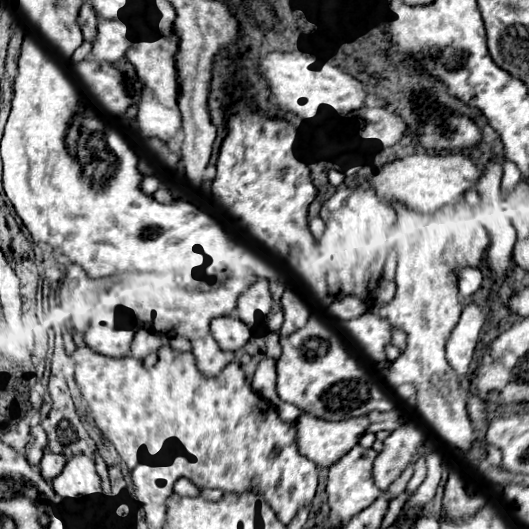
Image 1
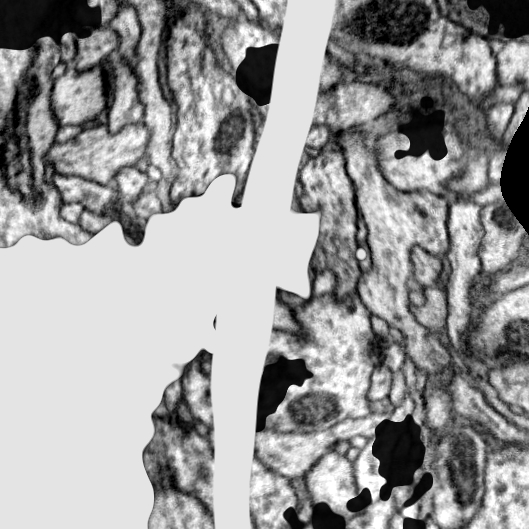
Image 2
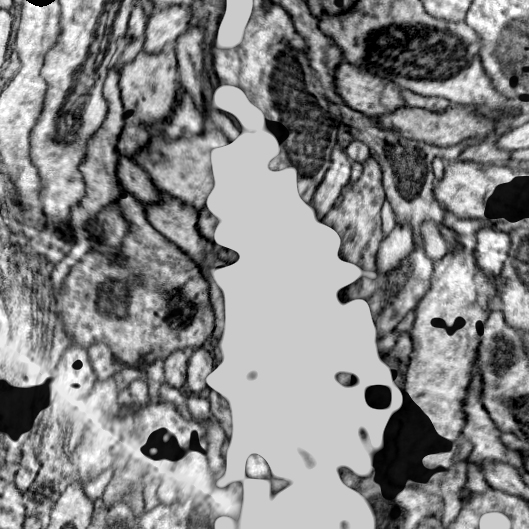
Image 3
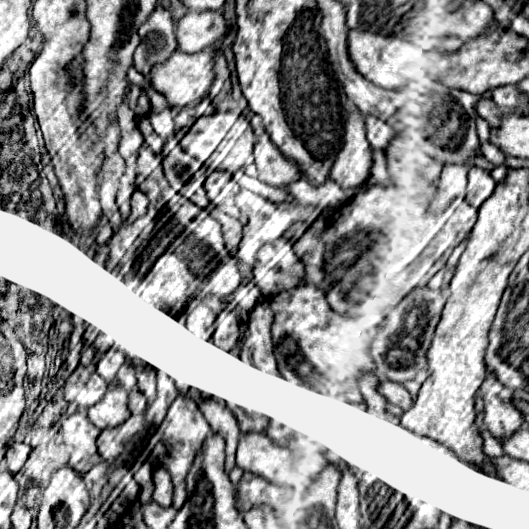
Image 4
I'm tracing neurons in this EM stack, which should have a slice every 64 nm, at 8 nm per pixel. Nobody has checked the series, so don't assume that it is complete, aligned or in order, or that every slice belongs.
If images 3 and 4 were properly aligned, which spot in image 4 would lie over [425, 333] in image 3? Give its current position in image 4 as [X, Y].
[458, 280]

